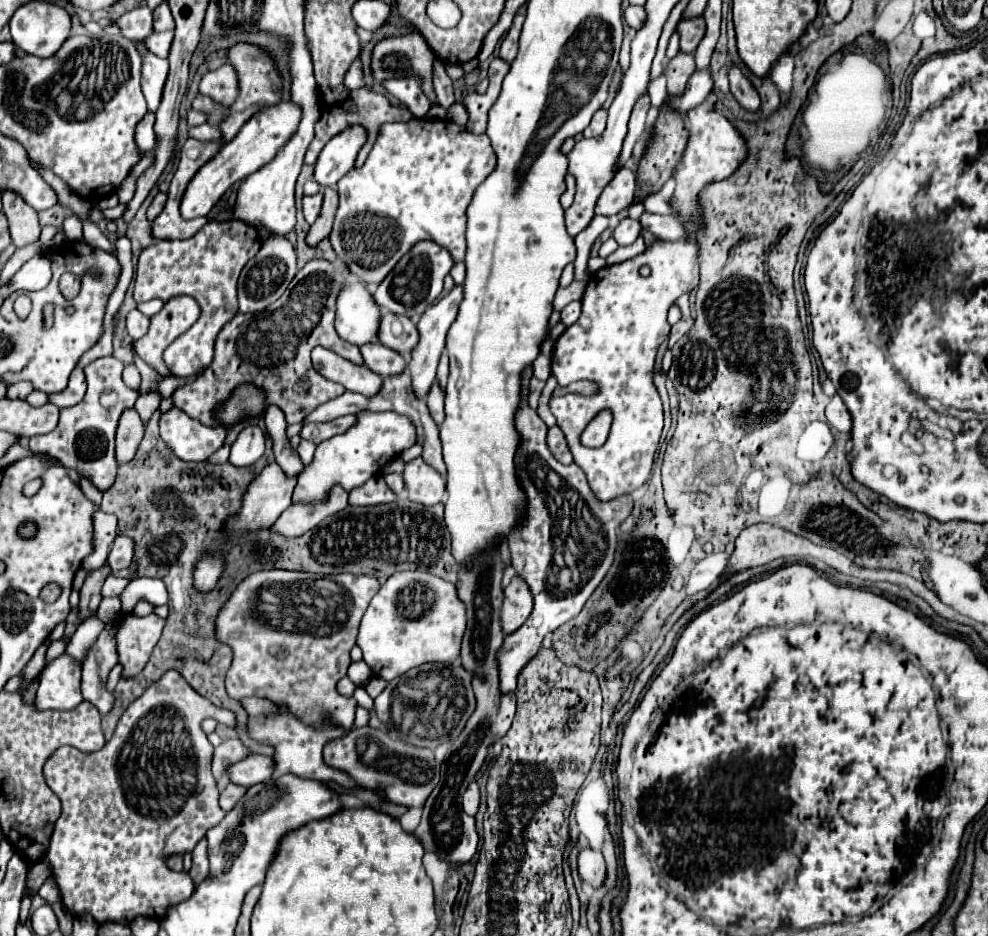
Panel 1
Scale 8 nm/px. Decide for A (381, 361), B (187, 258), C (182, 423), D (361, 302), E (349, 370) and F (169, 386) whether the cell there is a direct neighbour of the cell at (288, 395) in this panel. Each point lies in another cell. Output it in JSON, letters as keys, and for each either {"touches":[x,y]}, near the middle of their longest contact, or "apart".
{"A":{"touches":[360,354]},"B":{"touches":[214,343]},"C":{"touches":[196,419]},"D":{"touches":[334,323]},"E":{"touches":[339,355]},"F":{"touches":[184,385]}}

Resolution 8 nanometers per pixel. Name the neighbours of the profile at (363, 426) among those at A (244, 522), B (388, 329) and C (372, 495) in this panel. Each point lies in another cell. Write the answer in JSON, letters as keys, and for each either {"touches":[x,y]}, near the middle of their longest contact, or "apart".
{"A":{"touches":[294,488]},"B":"apart","C":{"touches":[364,482]}}

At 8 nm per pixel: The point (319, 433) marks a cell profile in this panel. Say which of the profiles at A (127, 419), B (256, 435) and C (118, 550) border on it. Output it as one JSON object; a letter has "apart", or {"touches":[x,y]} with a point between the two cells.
{"A":"apart","B":"apart","C":"apart"}

